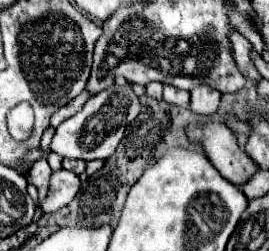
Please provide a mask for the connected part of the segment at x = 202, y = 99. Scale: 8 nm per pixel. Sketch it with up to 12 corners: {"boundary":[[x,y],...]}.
{"boundary":[[208,85],[190,91],[196,115],[214,115],[220,93]]}

